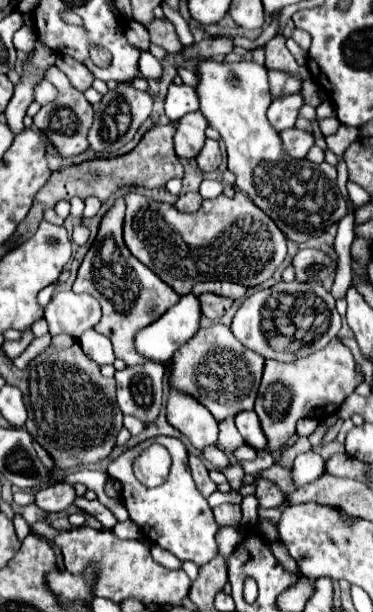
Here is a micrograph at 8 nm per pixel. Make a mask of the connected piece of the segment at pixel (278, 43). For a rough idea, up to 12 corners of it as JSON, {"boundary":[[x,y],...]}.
{"boundary":[[283,34],[265,44],[267,68],[283,68],[311,78],[309,70],[299,66],[287,50]]}

